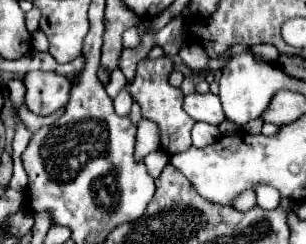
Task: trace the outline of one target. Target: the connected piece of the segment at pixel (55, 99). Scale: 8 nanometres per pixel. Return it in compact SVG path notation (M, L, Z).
M29 71L25 77L25 103L27 109L35 115L51 115L61 109L69 101L71 81L57 73L45 71Z

